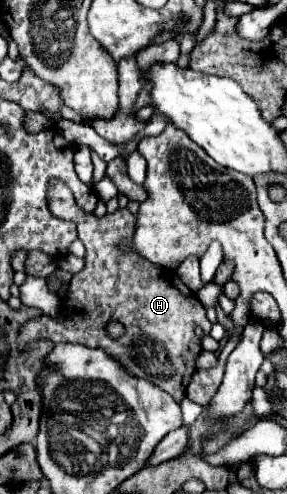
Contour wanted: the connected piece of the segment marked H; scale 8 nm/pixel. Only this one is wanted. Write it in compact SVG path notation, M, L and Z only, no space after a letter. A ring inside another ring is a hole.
M54 180L50 190L50 210L54 210L56 216L78 224L78 238L86 246L84 268L72 276L70 296L60 304L60 312L66 314L66 324L62 324L62 320L40 316L38 320L26 322L20 332L20 342L28 344L36 338L50 338L52 342L78 342L90 348L102 348L106 354L120 360L134 376L146 378L170 392L174 400L182 400L194 374L194 360L202 350L194 328L202 326L204 332L210 332L204 306L174 270L158 268L138 256L132 248L122 248L122 240L134 236L136 224L136 218L128 208L106 214L104 218L94 218L74 204L72 192L62 182ZM112 318L126 326L126 336L120 340L112 340L104 330L106 322Z

